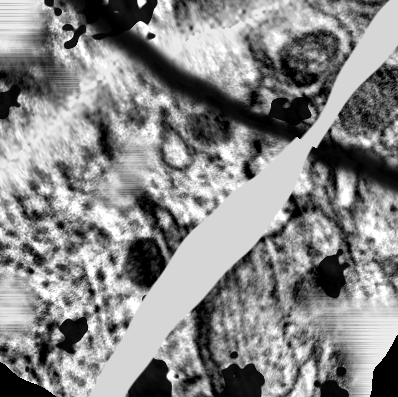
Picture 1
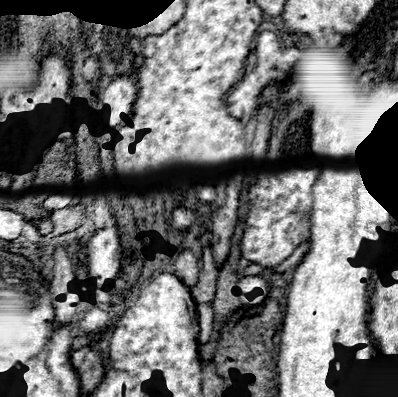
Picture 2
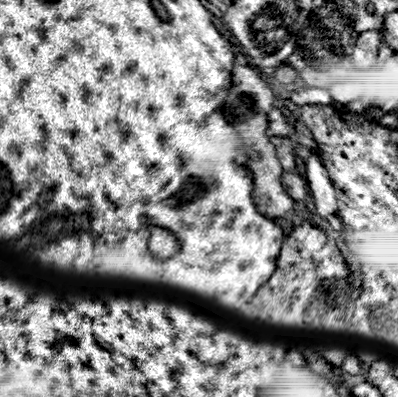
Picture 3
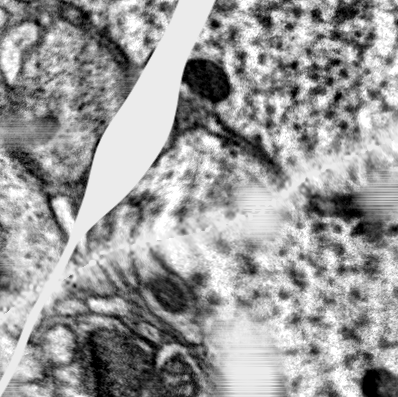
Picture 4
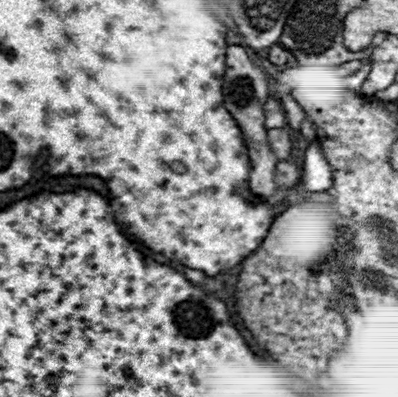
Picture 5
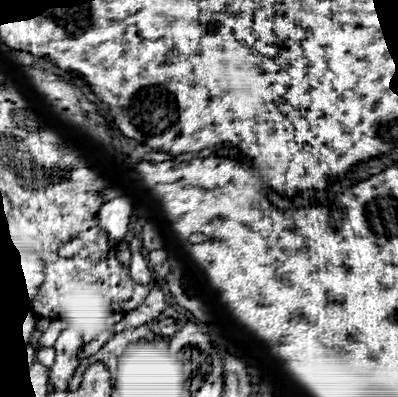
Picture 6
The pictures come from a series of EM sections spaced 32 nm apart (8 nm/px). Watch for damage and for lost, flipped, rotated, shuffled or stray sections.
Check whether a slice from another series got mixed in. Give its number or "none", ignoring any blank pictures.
2

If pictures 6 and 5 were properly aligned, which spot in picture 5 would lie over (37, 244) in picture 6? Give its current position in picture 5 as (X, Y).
(388, 176)

